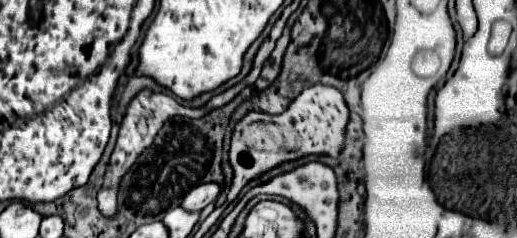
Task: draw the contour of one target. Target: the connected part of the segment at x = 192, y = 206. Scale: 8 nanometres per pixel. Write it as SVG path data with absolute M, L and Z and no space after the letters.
M205 183L205 185L197 185L193 187L183 199L181 199L181 207L185 211L201 211L205 205L213 203L215 197L219 193L219 185L217 183Z

